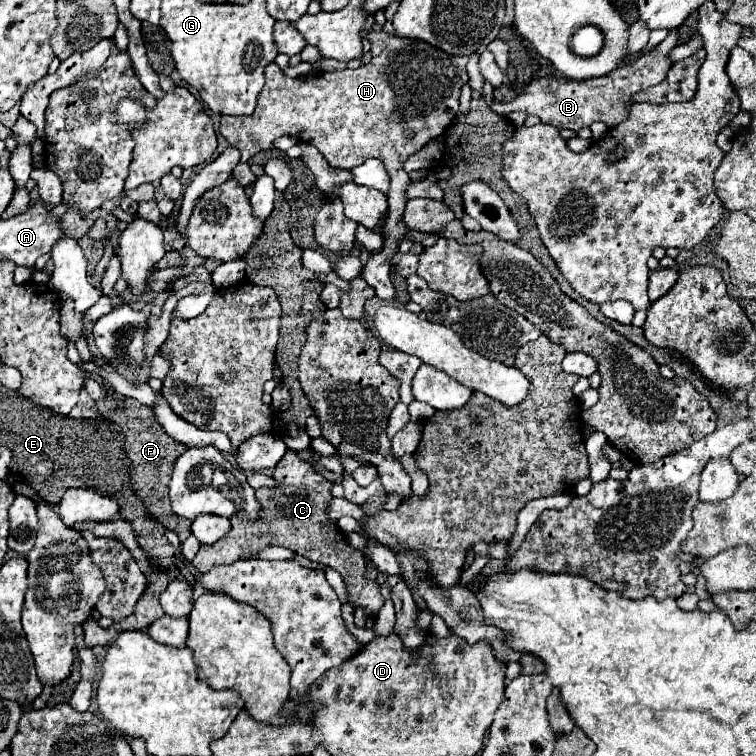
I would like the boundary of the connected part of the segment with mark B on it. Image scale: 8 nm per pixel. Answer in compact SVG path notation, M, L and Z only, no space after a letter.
M672 28L668 32L668 36L648 54L632 58L630 62L624 62L622 66L618 66L618 70L612 70L610 74L602 76L602 78L590 78L586 82L562 82L562 78L558 76L550 76L550 78L538 78L532 80L522 94L518 94L512 102L494 102L492 110L494 112L524 112L524 114L536 114L544 124L550 124L558 130L562 128L570 128L574 132L578 132L580 128L588 128L592 122L600 120L604 122L608 128L618 126L622 120L626 120L628 116L628 100L632 94L654 86L658 82L662 82L666 78L668 68L672 66L666 58L666 54L678 44L678 32L676 28Z

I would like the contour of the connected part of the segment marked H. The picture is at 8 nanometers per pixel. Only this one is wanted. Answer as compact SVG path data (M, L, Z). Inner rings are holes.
M370 30L368 32L368 40L372 44L372 48L370 48L372 60L368 64L362 64L356 70L324 72L322 78L320 78L320 74L288 78L278 68L276 62L270 62L266 66L266 84L264 84L262 92L258 94L258 106L256 106L254 114L250 114L250 116L228 116L228 114L222 114L220 132L230 142L230 146L240 150L240 154L242 154L240 162L248 162L254 154L274 148L276 138L280 138L284 134L316 146L322 152L322 156L328 160L328 164L334 166L334 168L352 170L352 168L360 166L368 158L380 158L386 164L386 170L390 174L388 220L384 222L384 230L382 230L382 236L384 236L386 242L384 242L384 248L380 252L374 252L374 254L368 256L368 260L366 260L366 264L362 268L362 278L374 290L380 292L378 298L392 300L394 286L390 282L390 262L392 262L394 254L398 252L398 246L400 246L404 234L408 232L408 228L410 230L418 230L418 232L440 234L444 230L444 226L454 220L454 214L442 202L426 200L426 198L412 198L406 204L406 188L410 184L410 178L404 172L402 164L406 162L408 156L412 156L414 152L424 148L428 140L440 136L450 126L450 122L454 120L454 116L458 112L460 90L462 90L462 86L468 80L468 74L466 74L468 56L452 56L452 54L446 54L446 52L438 50L436 46L430 46L428 42L422 42L422 40L416 40L416 38L404 38L404 36L388 34L384 30L378 30L378 32Z

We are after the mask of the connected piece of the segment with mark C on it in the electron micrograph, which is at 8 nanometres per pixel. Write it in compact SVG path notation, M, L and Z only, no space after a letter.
M288 450L280 460L280 478L274 488L258 488L256 500L260 504L260 518L248 520L240 516L230 518L230 532L214 542L212 546L200 546L198 554L192 560L192 566L200 572L208 572L216 564L236 562L246 552L258 552L268 544L284 546L296 554L302 554L314 562L324 562L326 566L338 570L348 584L350 604L362 606L368 610L368 616L378 614L384 604L378 580L366 576L364 556L348 544L346 534L338 528L334 520L328 518L328 504L334 498L332 486L334 482L320 476L308 462L302 462L296 452Z

